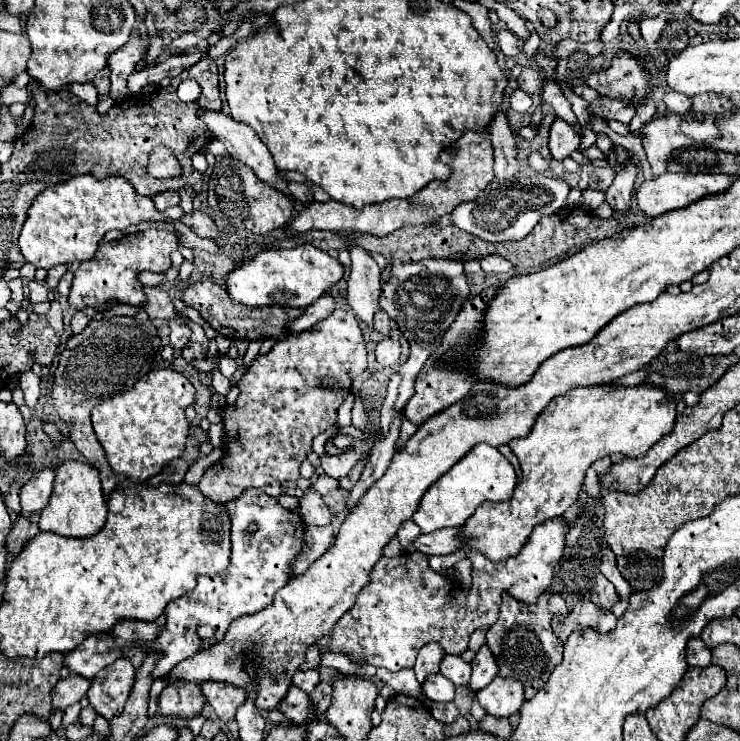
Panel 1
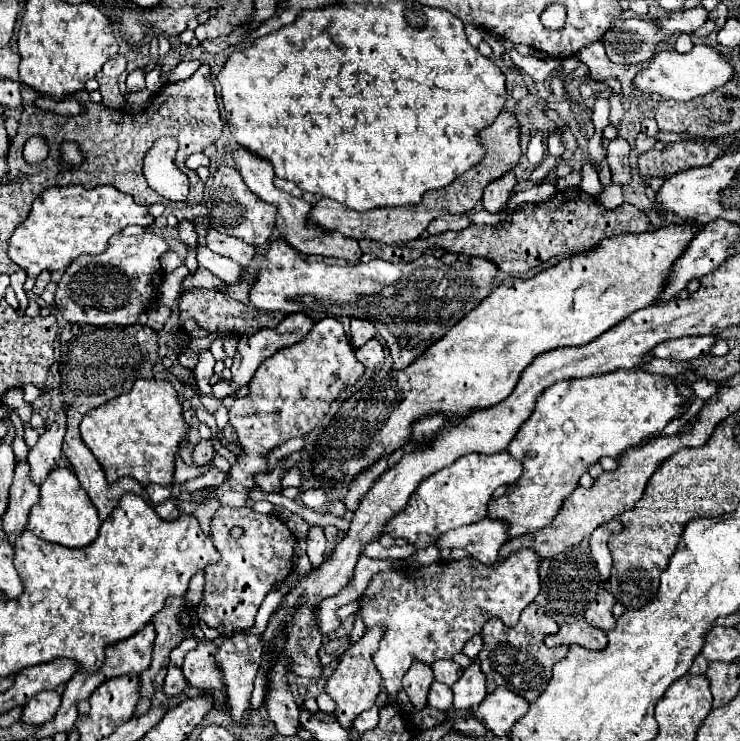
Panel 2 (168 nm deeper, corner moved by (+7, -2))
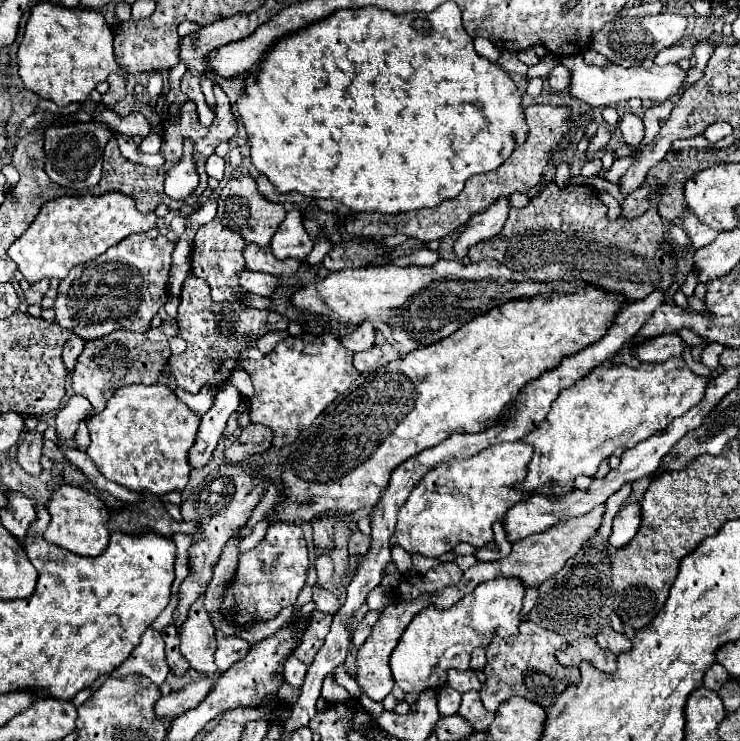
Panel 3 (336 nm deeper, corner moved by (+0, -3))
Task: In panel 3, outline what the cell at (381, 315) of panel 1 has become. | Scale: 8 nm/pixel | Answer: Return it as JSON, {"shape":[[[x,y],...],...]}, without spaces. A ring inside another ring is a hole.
{"shape":[[[364,321],[358,329],[354,329],[352,333],[348,333],[344,337],[340,337],[340,343],[346,349],[350,349],[352,353],[358,353],[358,351],[366,351],[374,345],[374,335],[376,335],[374,327],[368,321]]]}

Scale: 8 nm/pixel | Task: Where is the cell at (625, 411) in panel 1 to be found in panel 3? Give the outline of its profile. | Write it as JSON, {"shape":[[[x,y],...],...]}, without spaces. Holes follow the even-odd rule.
{"shape":[[[672,357],[672,361],[664,363],[642,363],[640,367],[600,365],[588,377],[576,381],[576,385],[572,385],[570,389],[564,389],[564,393],[560,393],[560,397],[552,403],[546,421],[522,439],[534,447],[534,457],[528,463],[528,473],[520,483],[520,489],[538,495],[564,495],[572,491],[572,483],[578,475],[594,477],[602,461],[612,455],[620,457],[624,451],[632,449],[632,445],[660,433],[676,417],[698,405],[704,399],[708,381],[710,377],[692,373],[684,363],[684,357]]]}

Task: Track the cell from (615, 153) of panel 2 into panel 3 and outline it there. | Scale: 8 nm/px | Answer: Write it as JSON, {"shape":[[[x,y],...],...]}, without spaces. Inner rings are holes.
{"shape":[[[624,113],[618,127],[620,127],[620,131],[624,135],[624,141],[628,145],[640,145],[642,137],[644,137],[644,125],[642,125],[642,119],[638,115]]]}

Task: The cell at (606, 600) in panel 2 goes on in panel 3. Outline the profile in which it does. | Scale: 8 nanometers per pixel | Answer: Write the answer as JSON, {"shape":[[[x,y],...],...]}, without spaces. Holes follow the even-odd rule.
{"shape":[[[604,627],[604,629],[600,631],[600,635],[596,637],[596,641],[598,641],[598,645],[600,645],[602,649],[614,653],[616,657],[618,657],[620,653],[626,653],[626,651],[632,647],[630,639],[628,639],[626,635],[622,635],[622,633],[616,633],[612,627]]]}

